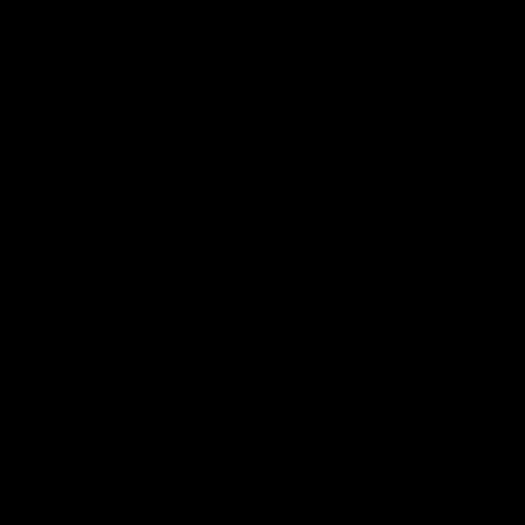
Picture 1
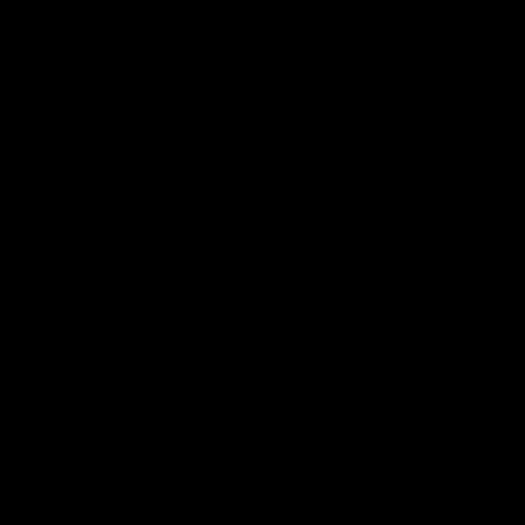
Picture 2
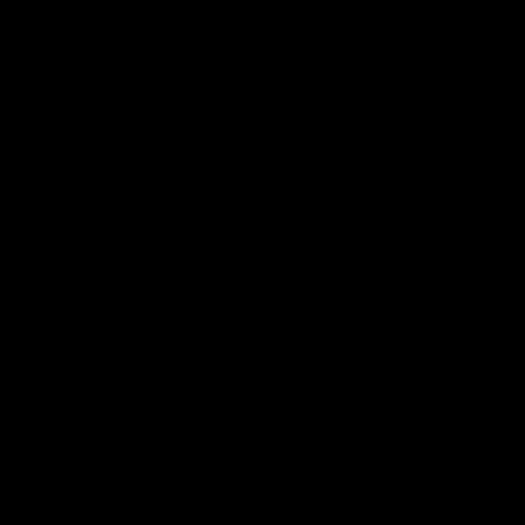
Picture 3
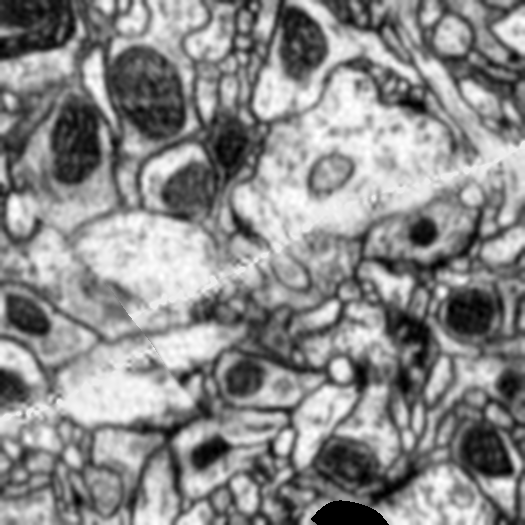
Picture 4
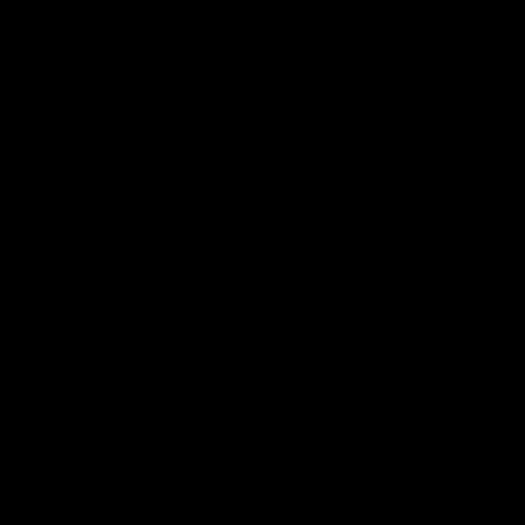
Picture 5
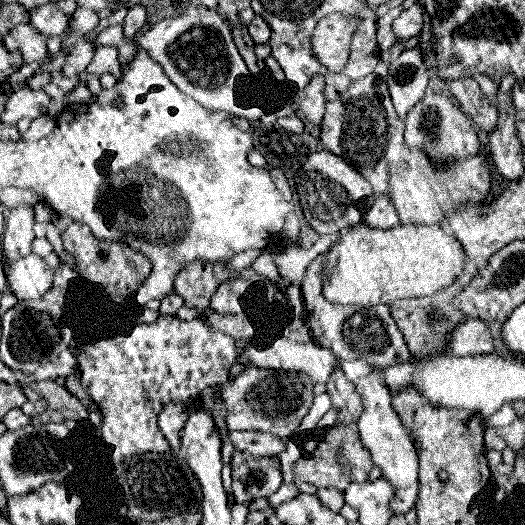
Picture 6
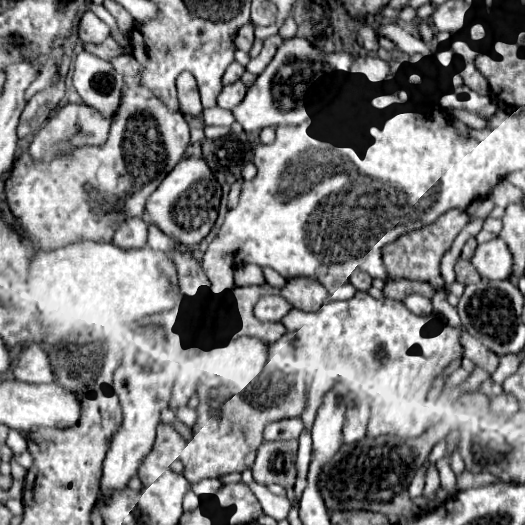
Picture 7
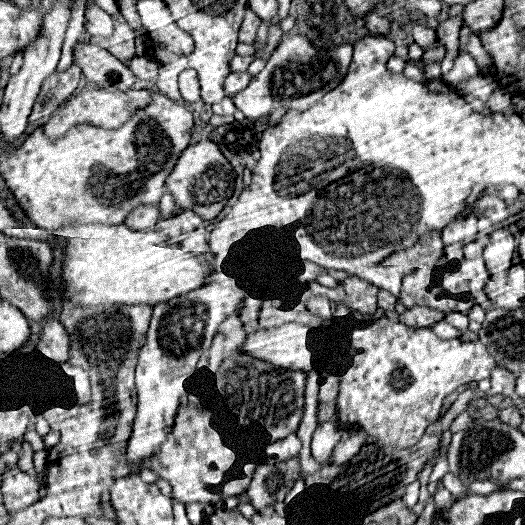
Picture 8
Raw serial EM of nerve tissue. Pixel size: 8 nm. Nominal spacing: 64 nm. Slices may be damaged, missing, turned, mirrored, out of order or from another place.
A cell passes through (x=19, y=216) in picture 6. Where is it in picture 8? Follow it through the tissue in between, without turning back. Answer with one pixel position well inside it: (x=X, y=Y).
(x=498, y=255)

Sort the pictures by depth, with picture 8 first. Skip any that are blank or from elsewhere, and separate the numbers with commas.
8, 7, 6, 4

